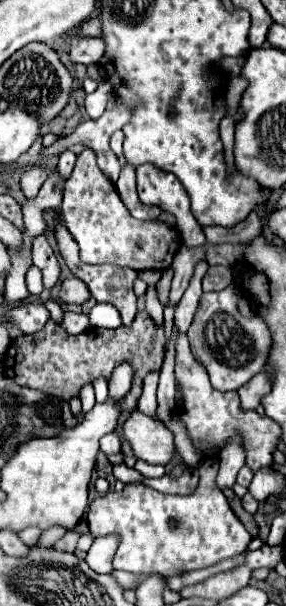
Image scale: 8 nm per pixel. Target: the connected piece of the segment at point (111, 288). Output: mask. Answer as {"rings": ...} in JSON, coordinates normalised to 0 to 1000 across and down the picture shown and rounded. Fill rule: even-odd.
{"rings":[[[192,355],[192,394],[199,394],[199,404],[206,404],[206,414],[213,414],[213,424],[220,424],[227,437],[241,441],[241,447],[248,447],[262,457],[276,457],[276,460],[311,474],[318,490],[332,490],[332,497],[395,500],[395,503],[416,510],[416,517],[423,517],[430,536],[458,536],[465,526],[472,526],[472,520],[479,520],[479,490],[472,490],[472,483],[465,483],[465,464],[479,460],[479,450],[458,447],[451,441],[297,437],[297,434],[283,434],[269,401],[262,401],[262,394],[248,391],[248,384],[234,381],[227,368],[206,361],[206,355]]]}

